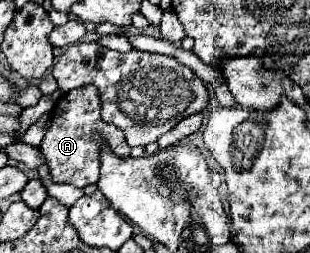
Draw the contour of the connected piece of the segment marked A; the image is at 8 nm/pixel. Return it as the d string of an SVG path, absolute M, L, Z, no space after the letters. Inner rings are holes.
M86 86L80 88L78 92L64 94L62 100L58 100L58 104L52 108L50 118L52 124L41 142L40 149L49 161L50 177L56 183L84 188L98 180L98 168L100 168L98 160L100 148L96 142L98 136L102 136L118 156L130 154L130 146L126 144L122 132L118 132L114 124L106 124L100 118L100 100L98 100L98 90L94 86ZM82 166L84 166L84 178L82 178Z

